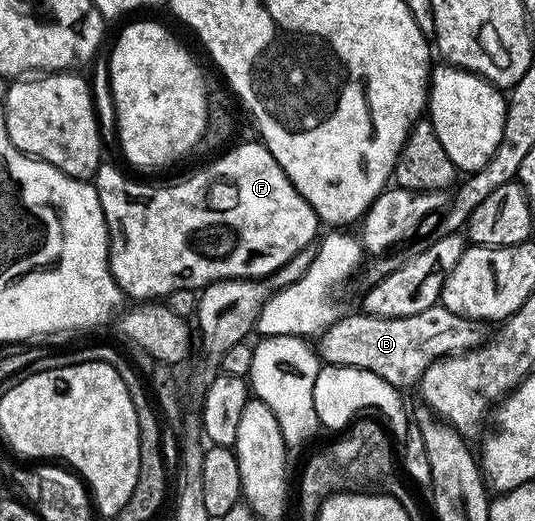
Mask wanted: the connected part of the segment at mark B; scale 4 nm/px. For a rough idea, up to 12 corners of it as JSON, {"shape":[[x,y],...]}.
{"shape":[[438,303],[419,315],[343,315],[326,365],[416,386],[441,357],[477,349],[484,321]]}

